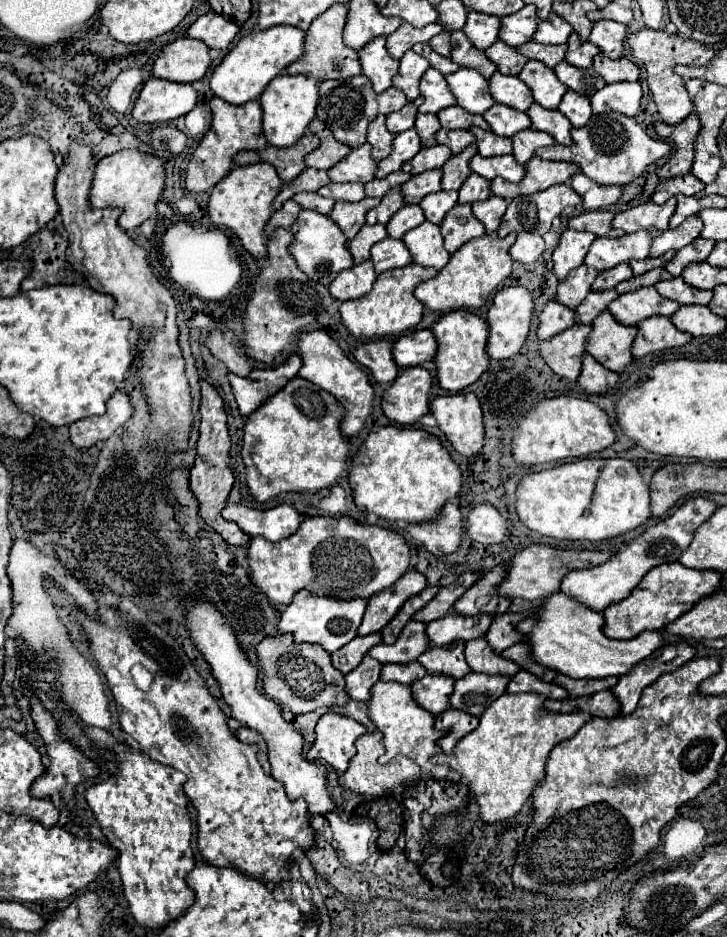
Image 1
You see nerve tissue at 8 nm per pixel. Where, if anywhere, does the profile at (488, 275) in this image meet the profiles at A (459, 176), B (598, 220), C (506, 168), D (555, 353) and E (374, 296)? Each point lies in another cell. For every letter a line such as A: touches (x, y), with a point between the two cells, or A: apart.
A: apart
B: apart
C: apart
D: apart
E: touches (416, 286)

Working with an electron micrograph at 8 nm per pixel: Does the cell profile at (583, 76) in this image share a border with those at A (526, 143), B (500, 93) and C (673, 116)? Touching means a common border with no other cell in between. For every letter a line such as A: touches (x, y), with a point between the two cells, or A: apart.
A: apart
B: apart
C: apart

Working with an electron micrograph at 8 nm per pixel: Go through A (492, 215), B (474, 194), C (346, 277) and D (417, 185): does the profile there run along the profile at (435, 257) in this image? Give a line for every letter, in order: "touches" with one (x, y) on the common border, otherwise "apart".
A: apart
B: apart
C: apart
D: apart

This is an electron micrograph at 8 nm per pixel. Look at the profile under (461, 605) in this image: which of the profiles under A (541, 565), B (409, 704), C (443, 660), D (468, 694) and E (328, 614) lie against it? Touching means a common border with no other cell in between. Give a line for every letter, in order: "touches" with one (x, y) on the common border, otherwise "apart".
A: touches (497, 585)
B: apart
C: apart
D: apart
E: apart

